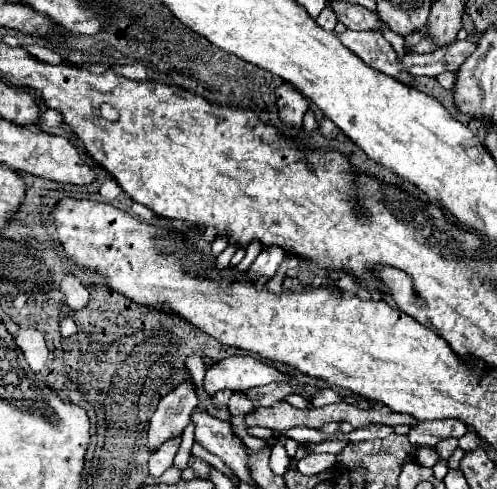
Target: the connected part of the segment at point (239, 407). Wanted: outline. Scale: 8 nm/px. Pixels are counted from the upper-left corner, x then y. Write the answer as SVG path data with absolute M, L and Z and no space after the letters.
M233 392L233 396L229 398L227 406L229 406L229 412L231 412L231 416L233 416L233 418L231 418L231 424L239 430L241 436L245 436L245 434L247 434L247 426L245 426L245 422L243 422L243 416L253 408L253 404L245 398L243 392Z

